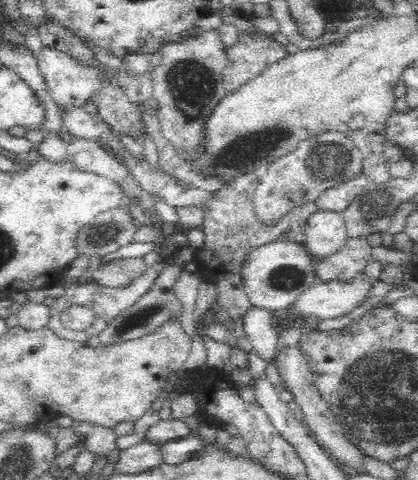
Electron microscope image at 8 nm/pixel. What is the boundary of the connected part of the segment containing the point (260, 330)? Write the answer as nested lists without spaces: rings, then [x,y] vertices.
[[[253,307],[243,319],[245,319],[245,339],[250,340],[254,350],[259,354],[265,365],[271,365],[275,355],[278,355],[277,341],[279,332],[276,330],[277,315],[263,309]]]

